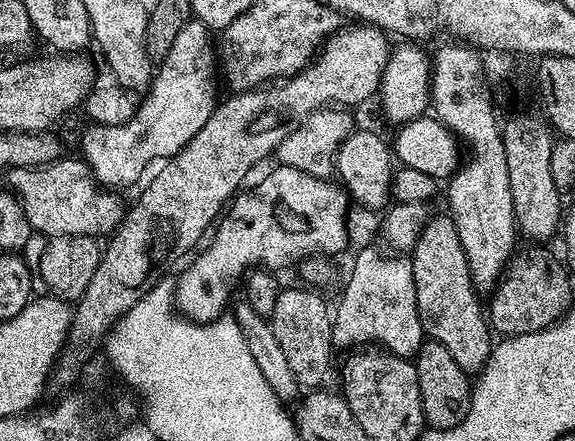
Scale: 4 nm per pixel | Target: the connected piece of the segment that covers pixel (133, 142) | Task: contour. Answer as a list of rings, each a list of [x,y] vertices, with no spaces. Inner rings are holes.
[[[192,19],[180,29],[167,57],[159,62],[143,96],[145,99],[139,102],[133,117],[119,128],[98,124],[87,126],[80,139],[80,153],[101,186],[110,189],[110,163],[142,163],[143,167],[138,167],[138,173],[142,175],[151,158],[170,158],[178,154],[207,123],[218,104],[216,87],[211,79],[214,69],[216,71],[216,51],[210,38],[209,28]],[[110,139],[116,140],[110,143]],[[110,147],[114,147],[114,155],[122,155],[122,159],[110,159]]]

